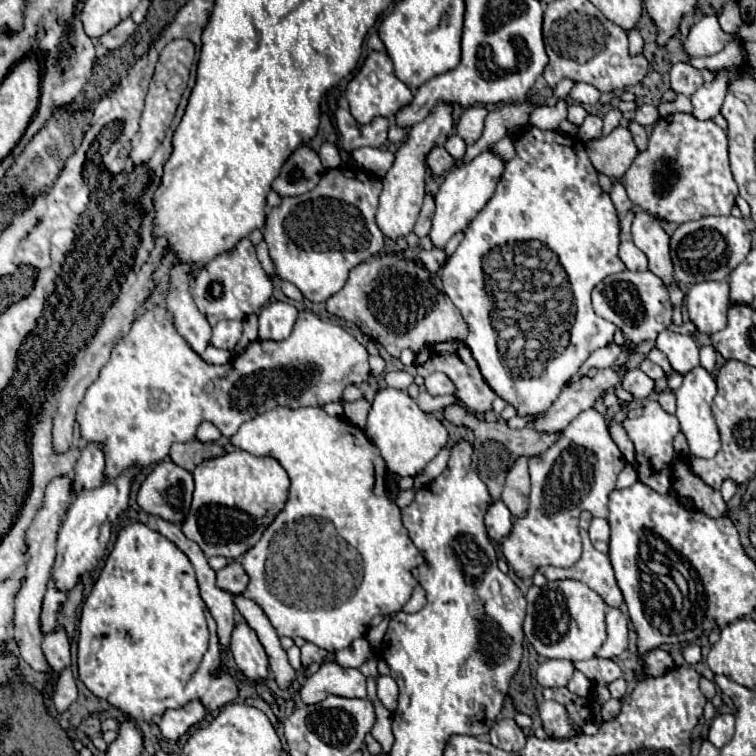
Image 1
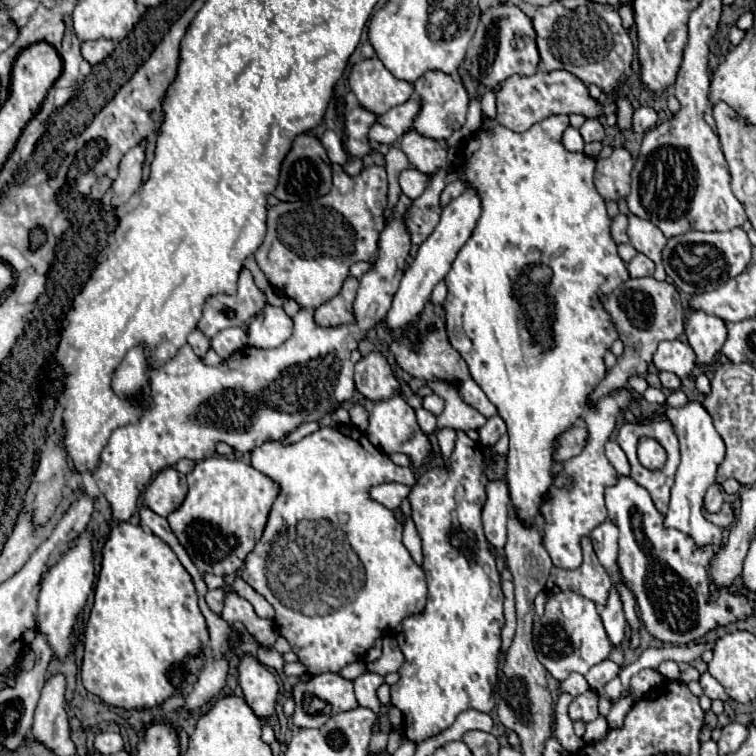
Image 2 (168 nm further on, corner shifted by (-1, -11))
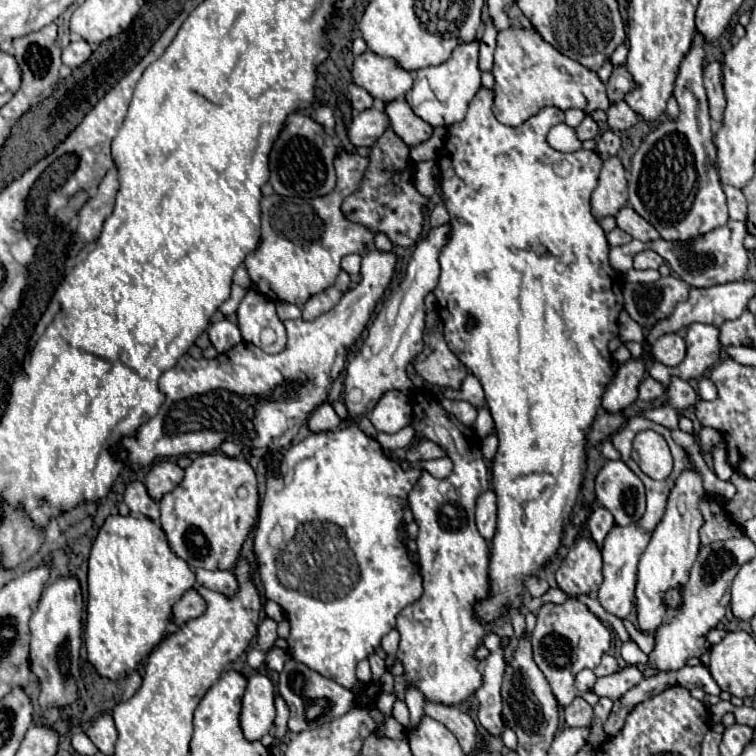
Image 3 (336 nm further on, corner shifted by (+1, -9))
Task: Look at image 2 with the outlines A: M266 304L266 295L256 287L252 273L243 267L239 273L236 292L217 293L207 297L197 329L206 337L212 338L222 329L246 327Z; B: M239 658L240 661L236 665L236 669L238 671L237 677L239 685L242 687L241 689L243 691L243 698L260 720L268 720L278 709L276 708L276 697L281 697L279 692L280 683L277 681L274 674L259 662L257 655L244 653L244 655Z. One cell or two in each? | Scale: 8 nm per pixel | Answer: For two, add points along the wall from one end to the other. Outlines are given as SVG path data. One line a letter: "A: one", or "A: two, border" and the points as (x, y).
A: one
B: one

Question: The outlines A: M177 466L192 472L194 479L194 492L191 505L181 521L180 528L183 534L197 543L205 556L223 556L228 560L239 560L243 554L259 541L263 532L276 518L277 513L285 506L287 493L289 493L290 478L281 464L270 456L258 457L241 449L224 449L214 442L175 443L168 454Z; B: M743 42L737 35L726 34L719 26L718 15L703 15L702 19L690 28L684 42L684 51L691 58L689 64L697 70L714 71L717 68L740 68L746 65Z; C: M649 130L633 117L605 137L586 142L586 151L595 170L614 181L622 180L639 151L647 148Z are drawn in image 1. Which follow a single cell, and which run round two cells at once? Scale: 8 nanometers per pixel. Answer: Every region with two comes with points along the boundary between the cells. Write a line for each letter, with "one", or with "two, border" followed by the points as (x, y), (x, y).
A: two, border (227, 449), (220, 455), (207, 457), (192, 472)
B: two, border (733, 36), (720, 51), (708, 56), (691, 57)
C: two, border (624, 123), (632, 136), (634, 144), (640, 150)

